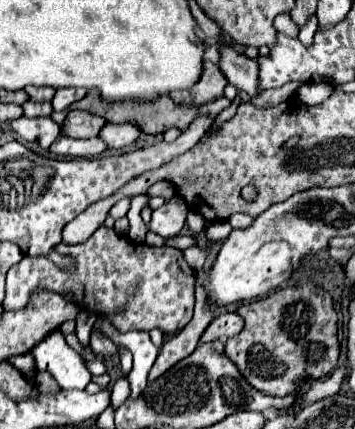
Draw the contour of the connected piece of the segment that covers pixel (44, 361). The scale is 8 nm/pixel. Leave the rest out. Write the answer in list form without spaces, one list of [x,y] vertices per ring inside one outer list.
[[[60,330],[49,334],[30,353],[35,358],[35,368],[51,372],[63,390],[85,390],[91,382],[81,356],[65,342]]]

